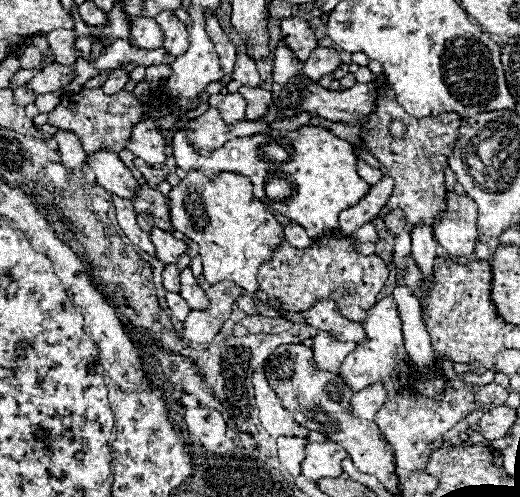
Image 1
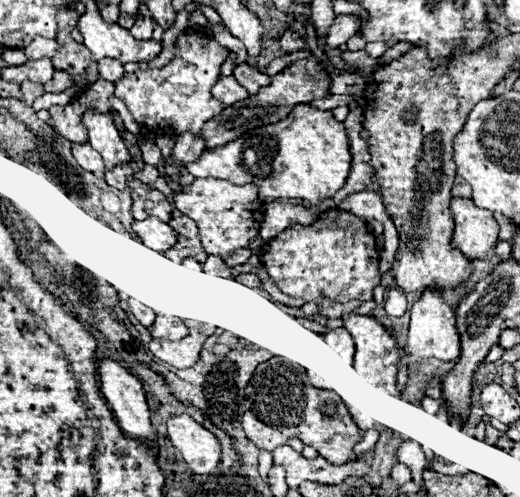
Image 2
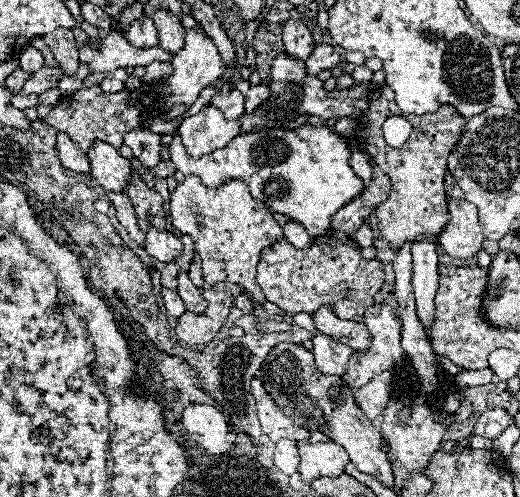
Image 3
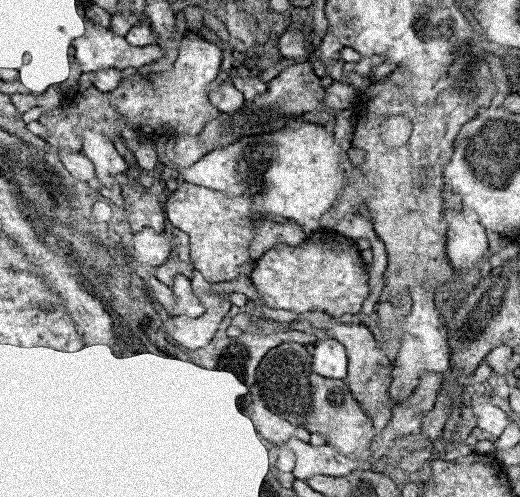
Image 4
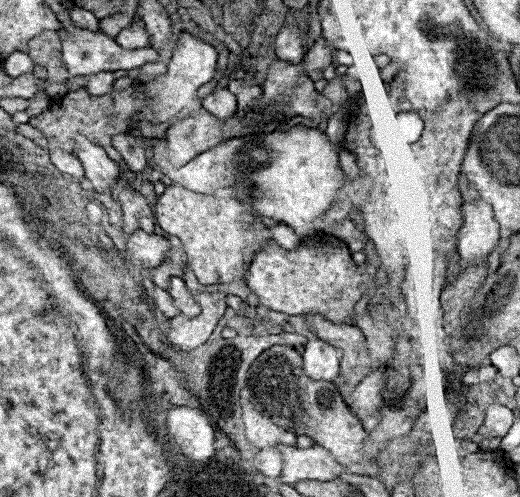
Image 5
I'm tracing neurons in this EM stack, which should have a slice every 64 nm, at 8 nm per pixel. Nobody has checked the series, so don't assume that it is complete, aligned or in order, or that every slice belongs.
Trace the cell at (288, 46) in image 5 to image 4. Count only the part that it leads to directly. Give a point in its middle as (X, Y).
(292, 44)

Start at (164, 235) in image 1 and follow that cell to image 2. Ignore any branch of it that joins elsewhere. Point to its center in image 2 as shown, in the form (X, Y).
(158, 235)

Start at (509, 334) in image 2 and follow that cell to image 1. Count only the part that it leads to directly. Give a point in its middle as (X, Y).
(510, 362)

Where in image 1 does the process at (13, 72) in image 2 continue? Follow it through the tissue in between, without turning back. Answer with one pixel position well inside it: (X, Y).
(53, 79)

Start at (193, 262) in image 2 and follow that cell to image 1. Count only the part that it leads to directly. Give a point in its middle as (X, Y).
(193, 294)

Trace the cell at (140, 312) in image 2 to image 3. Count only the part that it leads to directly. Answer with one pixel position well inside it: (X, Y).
(176, 307)

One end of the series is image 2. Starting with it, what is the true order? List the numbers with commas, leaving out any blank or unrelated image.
2, 4, 5, 3, 1

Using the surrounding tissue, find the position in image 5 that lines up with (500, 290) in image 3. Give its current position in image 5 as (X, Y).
(506, 288)

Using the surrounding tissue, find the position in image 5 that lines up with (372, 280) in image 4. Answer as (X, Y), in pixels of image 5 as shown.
(364, 282)

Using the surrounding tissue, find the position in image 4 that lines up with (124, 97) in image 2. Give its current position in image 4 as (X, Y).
(118, 105)

